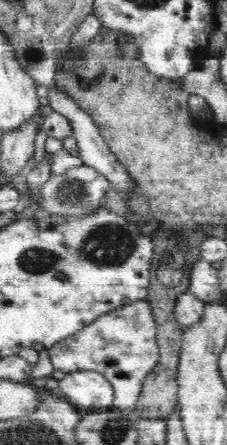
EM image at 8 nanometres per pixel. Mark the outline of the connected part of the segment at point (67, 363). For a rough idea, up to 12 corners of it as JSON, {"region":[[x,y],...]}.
{"region":[[145,299],[54,344],[54,370],[100,372],[129,415],[159,362]]}

